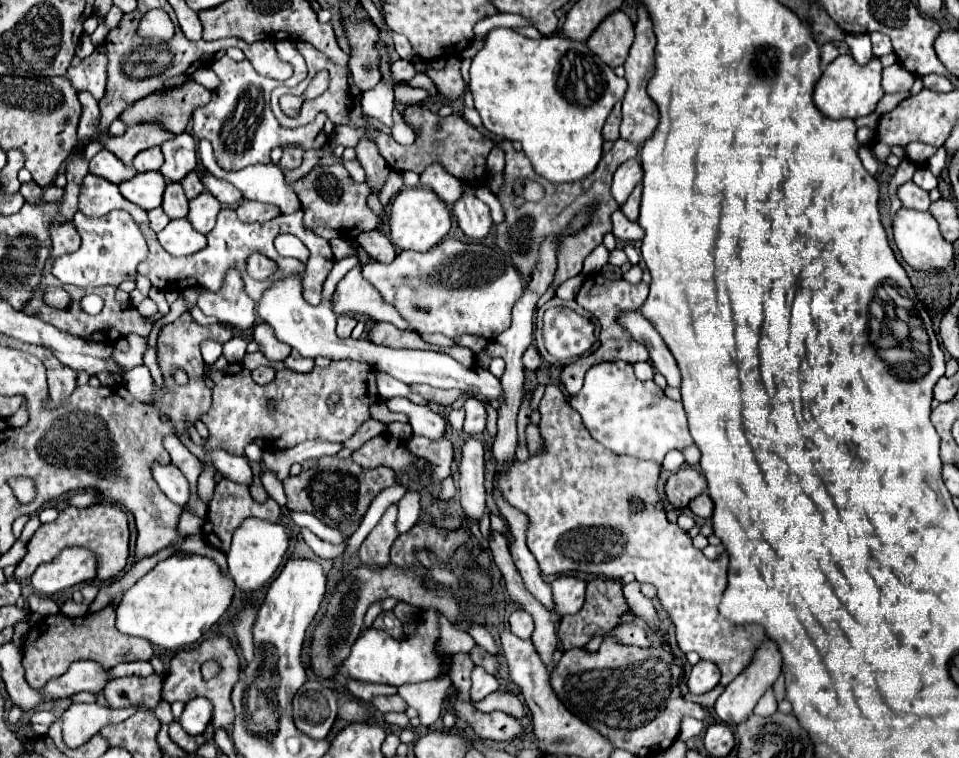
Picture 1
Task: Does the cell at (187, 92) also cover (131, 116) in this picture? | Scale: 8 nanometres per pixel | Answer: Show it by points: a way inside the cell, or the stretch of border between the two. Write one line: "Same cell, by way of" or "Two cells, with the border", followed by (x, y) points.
Same cell, by way of (180, 94)

